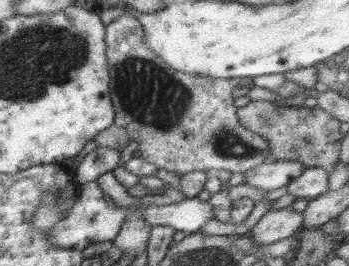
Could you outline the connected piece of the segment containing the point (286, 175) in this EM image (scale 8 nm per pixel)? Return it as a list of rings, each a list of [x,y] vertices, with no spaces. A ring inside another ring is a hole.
[[[272,160],[241,172],[244,176],[242,182],[248,186],[254,186],[254,188],[260,188],[264,192],[271,192],[280,186],[286,186],[291,180],[298,177],[302,170],[304,170],[304,166],[300,162]]]

